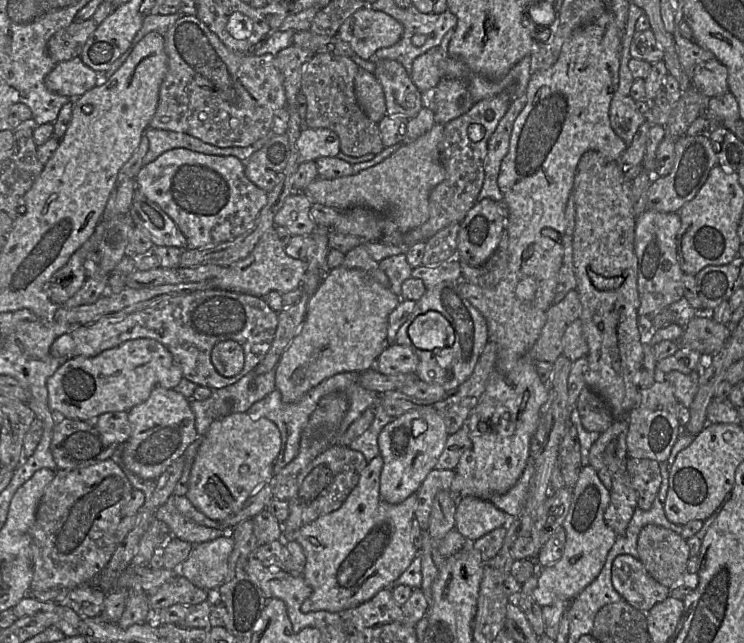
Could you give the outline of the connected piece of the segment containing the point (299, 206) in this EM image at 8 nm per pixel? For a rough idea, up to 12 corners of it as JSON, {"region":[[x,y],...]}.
{"region":[[293,192],[274,217],[274,226],[293,236],[313,235],[312,203]]}

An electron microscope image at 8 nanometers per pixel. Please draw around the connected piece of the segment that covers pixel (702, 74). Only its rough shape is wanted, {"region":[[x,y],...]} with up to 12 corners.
{"region":[[717,59],[697,65],[692,85],[707,97],[727,93],[728,70]]}

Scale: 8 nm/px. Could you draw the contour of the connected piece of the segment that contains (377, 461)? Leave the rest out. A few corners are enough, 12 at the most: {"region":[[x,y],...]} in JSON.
{"region":[[381,455],[335,511],[301,527],[312,594],[341,612],[419,555],[416,492],[380,497]]}

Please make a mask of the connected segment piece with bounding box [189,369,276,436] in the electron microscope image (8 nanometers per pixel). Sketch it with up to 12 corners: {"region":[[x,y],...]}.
{"region":[[275,369],[189,399],[198,436],[274,390]]}

